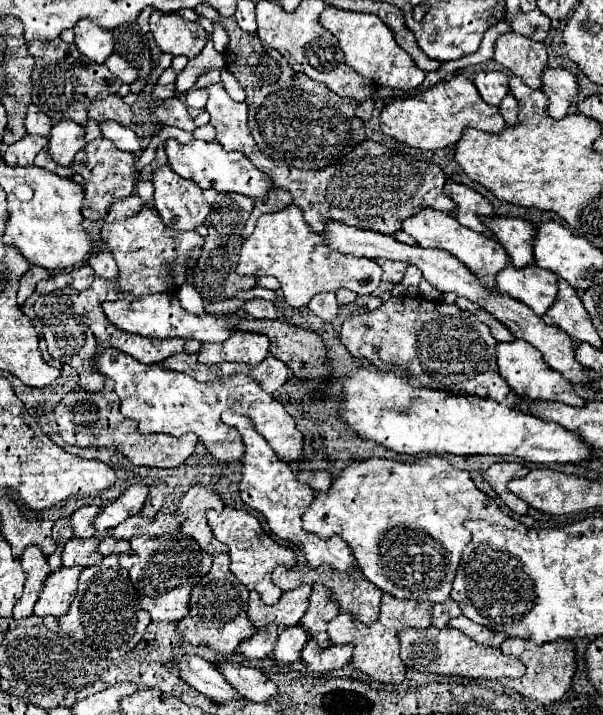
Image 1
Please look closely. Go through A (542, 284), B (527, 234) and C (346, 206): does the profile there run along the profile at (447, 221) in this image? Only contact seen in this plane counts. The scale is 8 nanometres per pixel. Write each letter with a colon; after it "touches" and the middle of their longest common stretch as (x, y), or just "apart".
A: touches (496, 275)
B: touches (501, 244)
C: touches (421, 210)

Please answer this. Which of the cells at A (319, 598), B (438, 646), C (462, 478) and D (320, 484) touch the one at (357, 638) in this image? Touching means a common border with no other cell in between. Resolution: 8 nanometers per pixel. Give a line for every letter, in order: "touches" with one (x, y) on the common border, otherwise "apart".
A: touches (327, 626)
B: touches (399, 641)
C: touches (407, 598)
D: apart

